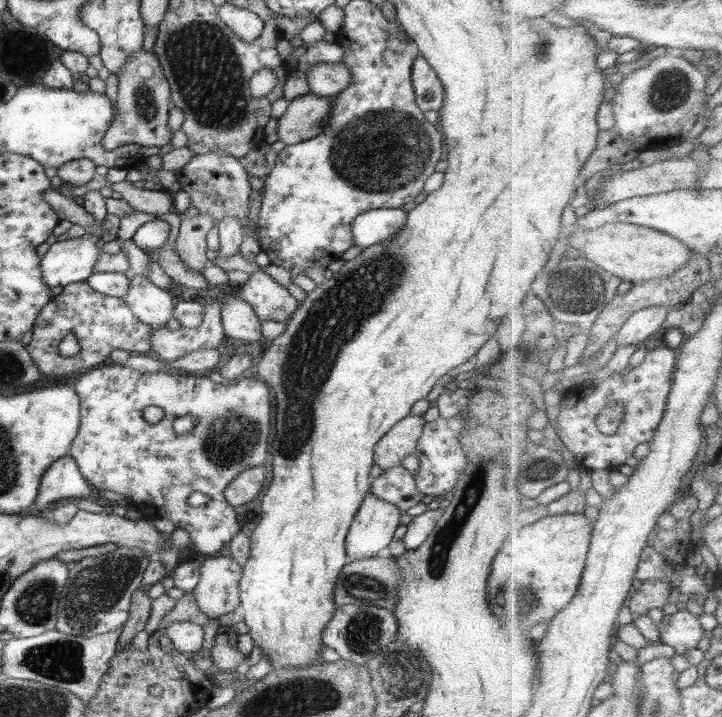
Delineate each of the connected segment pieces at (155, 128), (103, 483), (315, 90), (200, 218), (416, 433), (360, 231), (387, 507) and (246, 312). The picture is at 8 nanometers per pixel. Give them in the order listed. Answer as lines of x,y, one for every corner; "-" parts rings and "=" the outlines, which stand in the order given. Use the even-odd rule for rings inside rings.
142,46
140,51
128,57
128,61
119,69
117,77
118,113
102,139
106,152
130,143
140,146
166,146
173,137
172,129
168,127
169,110
172,105
171,88
158,57
155,54
146,53
=
102,364
101,366
94,367
93,369
76,376
74,379
74,389
76,389
76,394
80,398
81,420
78,434
72,441
69,455
76,460
76,464
78,465
82,476
90,484
94,484
97,489
112,490
112,492
117,492
118,494
122,494
122,496
126,496
130,504
134,504
138,509
138,512
141,512
146,517
149,517
152,520
166,518
166,520
170,520
170,522
175,524
175,528
184,528
184,530
188,532
192,546
194,546
194,550
196,550
198,554
205,557
213,557
219,553
224,553
226,547
228,547
228,544
234,536
238,534
240,528
238,522
236,522
236,511
234,511
234,506
226,502
224,489
228,486
228,483
232,482
232,480
242,471
248,470
248,468
254,466
266,466
266,462
268,462
266,452
268,450
268,440
270,440
270,412
272,412
272,408
270,408
270,387
268,384
253,378
250,374
235,381
218,384
206,376
196,376
185,373
172,375
166,373
165,370
142,373
123,364
117,364
115,366
106,366
-
146,406
158,406
158,408
162,408
162,410
164,410
162,422
158,422
158,424
148,424
148,422
142,418
142,410
144,410
-
186,416
190,416
194,428
192,428
188,434
176,434
176,432
174,432
174,420
176,420
176,418
186,418
-
192,492
203,492
212,499
198,507
190,506
186,503
186,500
188,500
188,497
=
341,62
311,65
303,74
310,86
310,94
329,98
348,88
351,78
348,68
=
180,213
179,216
181,221
173,250
186,264
187,270
202,274
204,268
209,265
206,258
206,234
213,227
214,219
208,213
195,216
=
406,416
394,424
384,437
380,438
374,449
374,463
384,471
392,466
402,464
402,459
408,454
414,454
418,439
426,425
422,416
=
377,208
356,215
352,219
352,236
356,246
368,247
388,239
400,231
406,222
402,208
=
368,491
348,529
345,542
348,561
385,554
403,513
396,505
=
234,293
219,294
222,302
221,320
225,335
240,342
258,342
263,352
268,345
261,332
261,321
253,307

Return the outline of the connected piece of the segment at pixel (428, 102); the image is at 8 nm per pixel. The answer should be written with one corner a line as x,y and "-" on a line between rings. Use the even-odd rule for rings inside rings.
422,55
412,63
411,81
418,108
439,111
444,104
444,86

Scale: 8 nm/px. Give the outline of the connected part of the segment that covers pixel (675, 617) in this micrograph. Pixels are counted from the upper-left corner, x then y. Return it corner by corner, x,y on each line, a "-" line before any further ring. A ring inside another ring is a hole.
688,609
665,615
658,624
657,631
662,633
663,642
671,645
680,655
686,654
692,648
698,648
700,640
706,636
701,615

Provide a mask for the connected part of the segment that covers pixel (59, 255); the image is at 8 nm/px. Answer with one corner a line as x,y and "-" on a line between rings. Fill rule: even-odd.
86,231
77,238
56,241
40,259
39,270
48,289
85,282
100,257
102,234

